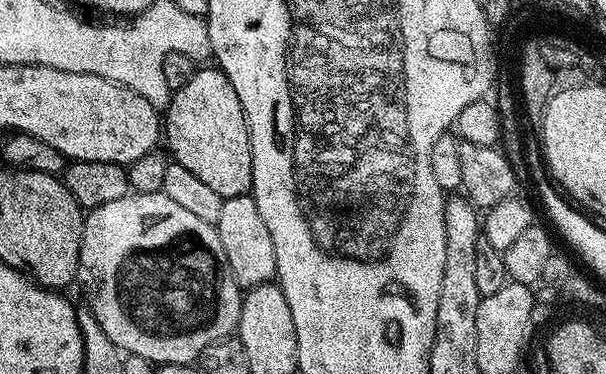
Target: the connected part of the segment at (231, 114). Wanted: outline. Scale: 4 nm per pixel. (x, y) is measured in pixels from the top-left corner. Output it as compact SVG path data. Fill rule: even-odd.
M212 65L201 66L182 89L173 91L162 119L162 135L166 143L168 139L175 163L186 165L190 173L210 185L224 200L251 192L252 150L248 126L242 101L238 101L238 93L234 93L234 85L230 85L223 71Z

